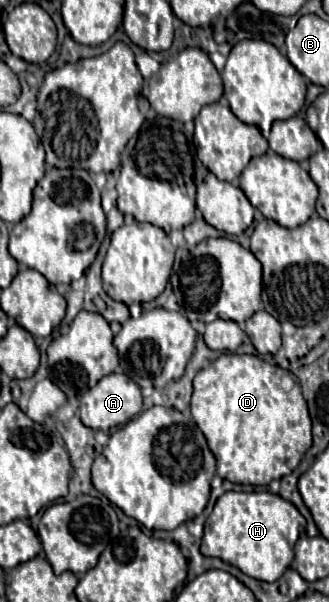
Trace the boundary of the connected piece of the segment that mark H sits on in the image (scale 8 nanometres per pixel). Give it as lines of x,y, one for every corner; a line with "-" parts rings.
228,491
216,501
212,515
204,523
200,553
206,557
218,557
238,567
248,577
272,583
282,577
282,573
290,567
294,559
294,545
300,536
300,522
306,522
305,518
292,503
284,501
280,495
274,495
270,491
252,491
252,493

